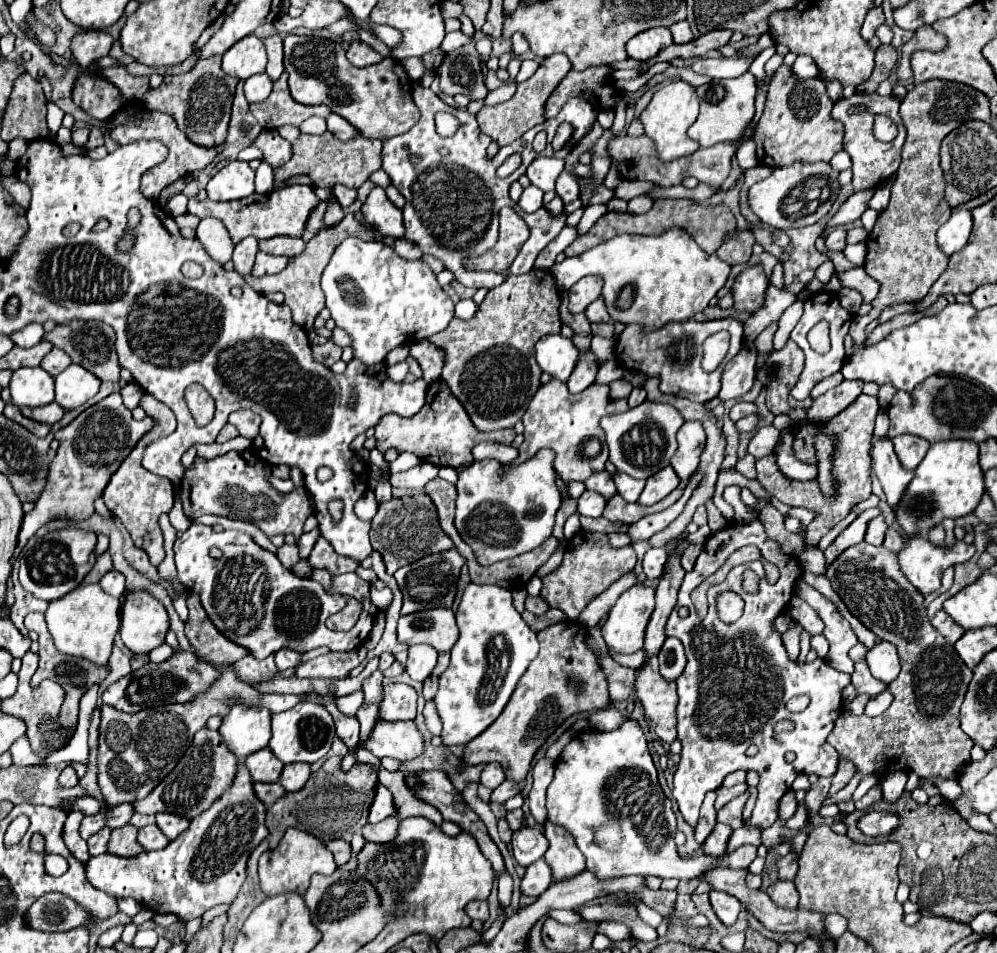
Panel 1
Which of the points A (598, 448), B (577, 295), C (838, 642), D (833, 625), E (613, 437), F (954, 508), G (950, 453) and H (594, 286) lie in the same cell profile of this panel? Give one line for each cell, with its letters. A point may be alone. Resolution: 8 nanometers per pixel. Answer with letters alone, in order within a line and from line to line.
A
B H
C D
E
F G

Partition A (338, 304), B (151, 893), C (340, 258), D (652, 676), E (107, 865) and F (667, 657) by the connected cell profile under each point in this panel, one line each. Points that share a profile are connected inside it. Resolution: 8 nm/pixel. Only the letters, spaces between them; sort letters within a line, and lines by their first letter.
A C
B E
D
F

